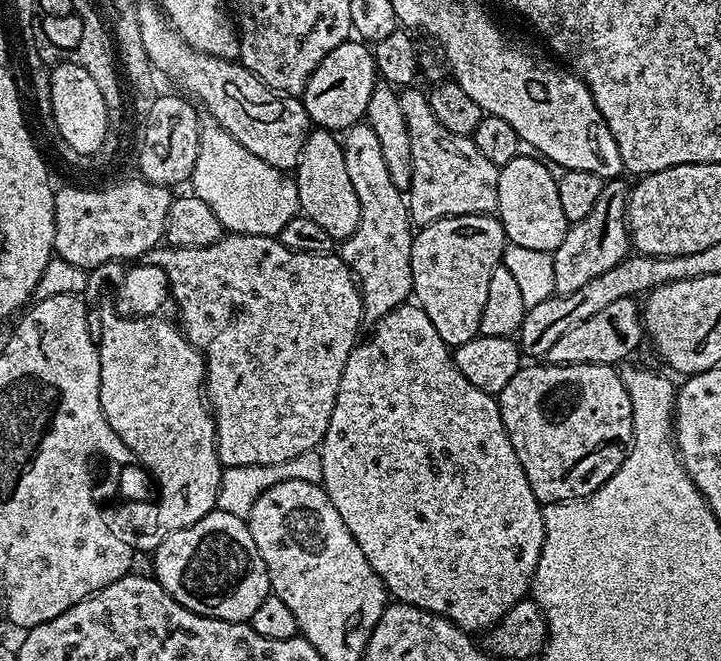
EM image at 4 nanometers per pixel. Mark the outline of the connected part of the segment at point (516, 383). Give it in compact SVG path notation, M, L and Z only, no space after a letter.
M532 362L529 364L532 364L529 368L528 365L520 367L517 373L510 378L510 382L506 383L505 388L498 394L498 403L502 414L502 422L506 426L506 434L518 454L518 462L522 462L522 470L530 482L530 490L534 490L534 494L540 499L541 505L554 504L561 500L577 500L583 496L594 494L594 490L598 490L598 486L605 484L616 473L618 466L622 466L624 453L632 445L632 403L619 371L611 364L556 365L547 362Z

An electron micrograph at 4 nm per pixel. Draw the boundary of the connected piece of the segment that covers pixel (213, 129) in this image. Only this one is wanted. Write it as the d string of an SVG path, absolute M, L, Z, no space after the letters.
M201 123L198 162L194 162L190 187L195 196L214 210L225 233L279 237L282 226L300 212L298 186L295 182L287 184L280 176L283 176L281 169L250 154L223 126Z

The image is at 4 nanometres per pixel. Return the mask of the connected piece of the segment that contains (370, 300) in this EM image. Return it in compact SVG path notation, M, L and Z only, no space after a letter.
M367 122L353 124L343 133L342 143L346 170L350 174L354 194L358 194L360 221L354 234L347 236L339 245L338 255L346 262L346 266L352 271L352 275L356 277L360 285L360 297L365 315L372 316L373 321L378 321L412 296L410 250L414 225L412 217L408 214L405 193L398 186L394 186L394 182L390 182L390 170L386 170L386 158L382 158L382 147L379 146L378 137L371 126Z

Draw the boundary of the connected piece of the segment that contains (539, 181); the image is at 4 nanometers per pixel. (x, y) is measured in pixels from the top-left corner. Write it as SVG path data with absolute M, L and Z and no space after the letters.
M515 156L500 168L498 219L508 244L553 253L562 246L562 238L566 238L570 225L558 199L557 177L552 176L553 169L543 159L532 156Z

